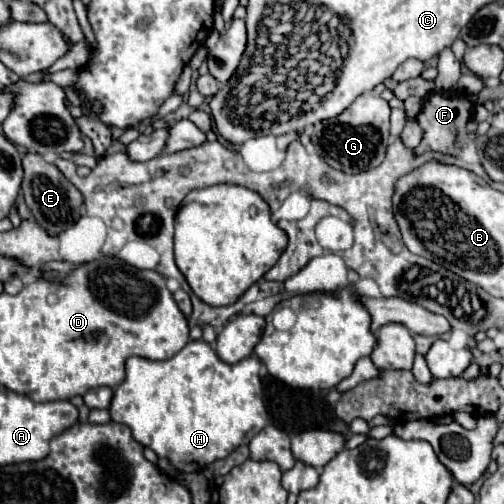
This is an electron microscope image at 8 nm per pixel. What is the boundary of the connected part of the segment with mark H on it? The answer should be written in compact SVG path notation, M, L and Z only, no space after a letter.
M190 340L176 356L162 362L130 356L126 360L126 380L114 390L110 416L114 422L128 424L142 446L152 448L158 458L168 458L180 472L200 472L214 460L226 458L238 446L248 444L266 426L268 412L262 400L260 366L256 356L226 364L204 340Z

